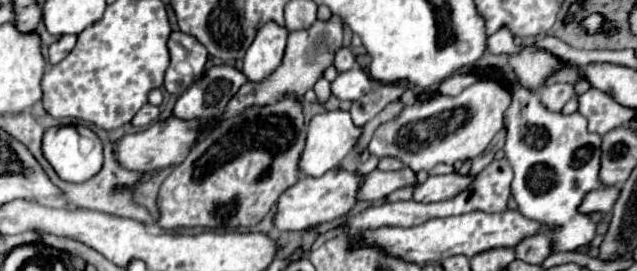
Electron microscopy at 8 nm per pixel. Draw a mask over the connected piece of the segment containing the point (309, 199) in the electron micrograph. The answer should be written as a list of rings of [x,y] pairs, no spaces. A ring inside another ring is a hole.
[[[329,170],[327,174],[323,174],[319,178],[301,176],[295,186],[287,188],[279,196],[273,226],[277,230],[293,232],[293,230],[307,230],[307,228],[319,226],[323,222],[333,222],[333,220],[345,216],[357,204],[359,180],[361,180],[361,176],[357,176],[353,170]]]

